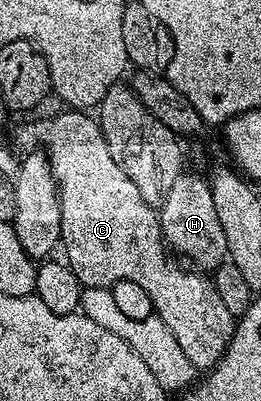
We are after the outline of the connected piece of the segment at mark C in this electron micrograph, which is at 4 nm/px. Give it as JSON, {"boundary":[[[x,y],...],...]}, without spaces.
{"boundary":[[[63,110],[57,115],[50,116],[49,119],[22,124],[16,139],[24,149],[39,145],[47,154],[48,164],[52,166],[52,176],[56,178],[56,190],[60,197],[62,213],[60,241],[68,268],[78,277],[81,288],[110,289],[118,281],[130,281],[146,289],[154,314],[162,321],[166,321],[166,329],[174,333],[178,345],[182,345],[182,353],[190,357],[193,367],[197,369],[215,367],[224,358],[224,351],[230,345],[232,334],[236,332],[237,320],[229,309],[226,309],[225,302],[218,295],[218,289],[207,274],[196,269],[187,271],[184,267],[172,267],[173,256],[160,233],[157,208],[147,203],[142,193],[138,193],[138,185],[134,185],[134,181],[130,181],[130,177],[126,177],[126,173],[118,169],[117,162],[110,157],[109,146],[106,145],[106,137],[103,136],[99,122],[93,116],[91,119],[88,116],[91,114],[83,110]]]}

